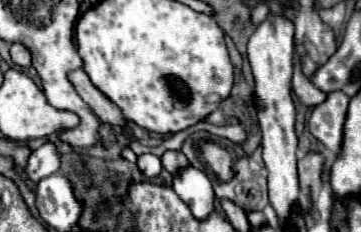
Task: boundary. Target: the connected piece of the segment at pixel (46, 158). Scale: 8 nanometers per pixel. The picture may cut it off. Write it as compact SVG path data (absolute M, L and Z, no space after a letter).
M48 142L30 154L30 178L34 182L40 182L42 178L56 174L58 170L60 170L60 152L54 142Z

